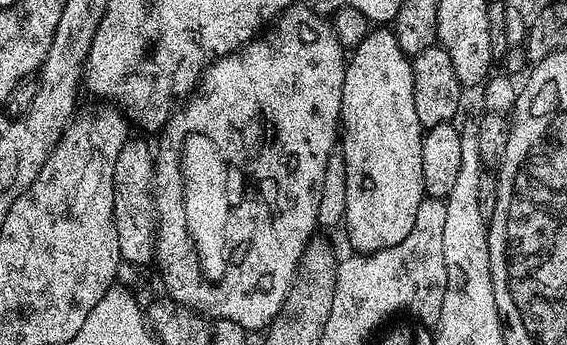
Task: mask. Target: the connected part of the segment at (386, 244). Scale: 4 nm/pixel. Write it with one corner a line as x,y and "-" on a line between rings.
375,28
365,36
365,40
356,50
350,51
345,62
343,72
343,89
341,91
343,109
341,111
341,149
345,160
345,176
347,187
345,188
345,227
347,226
347,238
351,241
351,250
360,255
369,255
381,252
383,249
393,248
400,244
405,236
413,229
417,217
417,210
420,208
425,195
423,193
423,181
421,180
421,144
425,133
423,125
417,120
417,111
413,109
413,72
411,71
411,58
401,52
400,45
395,39
395,31
391,28

